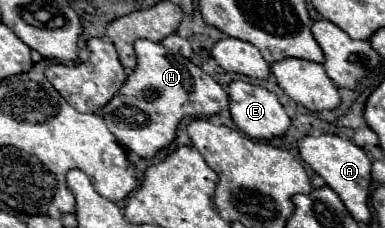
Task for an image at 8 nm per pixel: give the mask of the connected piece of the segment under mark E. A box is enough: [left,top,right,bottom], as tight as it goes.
[228,80,290,140]

